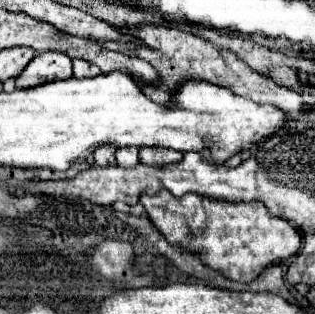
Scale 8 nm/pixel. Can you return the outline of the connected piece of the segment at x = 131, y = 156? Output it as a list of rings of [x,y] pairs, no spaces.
[[[134,147],[118,149],[118,151],[116,151],[116,161],[118,161],[118,165],[122,165],[122,167],[134,167],[134,165],[138,165],[138,163],[140,163],[138,151],[140,151],[140,149],[134,149]]]

